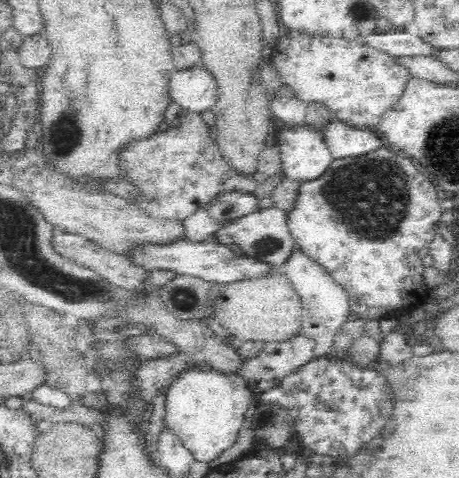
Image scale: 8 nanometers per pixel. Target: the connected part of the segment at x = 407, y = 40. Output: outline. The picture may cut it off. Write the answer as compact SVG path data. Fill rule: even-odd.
M396 29L384 33L376 32L359 40L372 47L382 48L395 58L414 57L414 55L436 58L436 55L440 53L434 44L426 42L418 33L410 35L408 32Z

